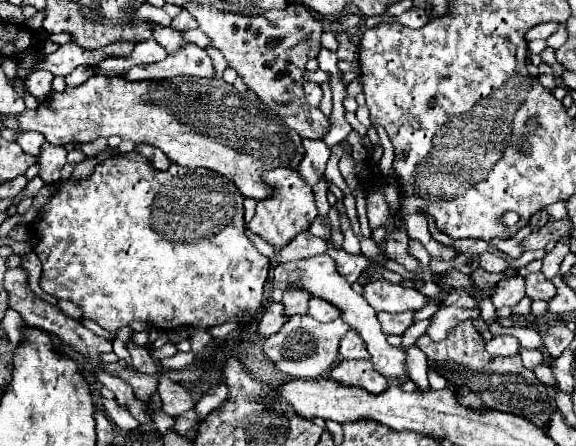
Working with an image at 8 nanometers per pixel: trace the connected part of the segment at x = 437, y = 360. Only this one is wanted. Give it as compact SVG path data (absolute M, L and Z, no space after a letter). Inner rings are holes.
M472 320L454 326L454 330L450 330L440 342L434 342L428 334L424 334L416 340L416 346L426 354L428 368L438 370L446 382L462 382L462 386L474 390L474 394L478 394L492 410L522 416L528 422L534 422L534 426L548 430L554 412L554 392L550 394L550 388L540 384L534 372L522 366L520 354L510 358L488 354L484 350L482 334L474 328Z

